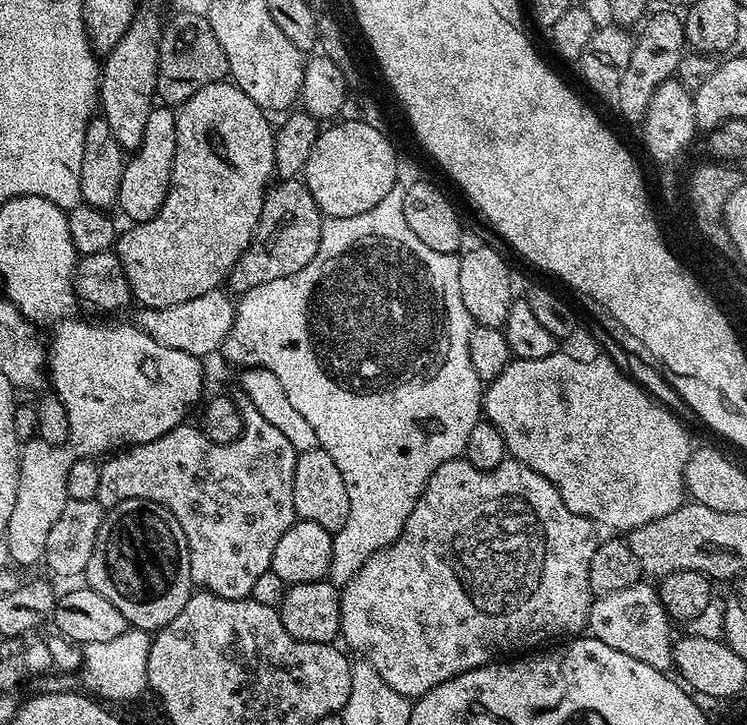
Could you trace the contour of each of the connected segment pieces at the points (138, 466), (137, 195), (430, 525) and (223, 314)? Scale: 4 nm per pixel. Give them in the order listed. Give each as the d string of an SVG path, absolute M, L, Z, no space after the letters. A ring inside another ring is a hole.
M248 396L239 399L244 432L237 440L215 444L199 427L172 428L157 440L109 455L100 464L96 495L105 510L124 500L149 500L170 510L186 534L193 585L227 600L251 597L255 580L272 567L274 546L298 519L294 510L296 448L282 430L258 414Z
M156 106L153 107L152 113L148 115L148 121L144 127L144 137L142 142L137 148L127 157L126 163L124 165L124 173L122 174L122 186L120 187L120 198L118 201L118 208L121 208L126 215L129 216L129 221L139 222L141 220L149 220L154 218L154 214L158 214L158 210L162 205L164 205L164 199L168 193L168 187L172 184L172 163L174 162L174 154L176 153L176 112L173 111L171 107L168 106Z
M457 458L442 462L434 474L424 483L415 506L404 523L399 538L387 548L376 552L359 568L343 585L340 594L340 636L354 651L359 659L368 664L398 694L409 698L419 698L427 694L434 686L446 682L455 676L461 676L475 668L491 664L503 652L516 654L519 648L532 648L543 640L552 640L555 636L572 638L585 631L588 623L588 612L593 602L592 591L588 585L590 578L590 558L598 543L597 529L593 521L586 516L572 512L566 506L562 494L542 474L518 460L505 458L497 468L475 468L466 458Z
M227 291L207 292L205 296L190 298L190 302L182 302L169 308L144 308L134 317L137 328L144 329L146 335L154 338L163 348L182 350L197 358L205 358L212 351L223 345L232 328L232 319L236 317L236 304Z

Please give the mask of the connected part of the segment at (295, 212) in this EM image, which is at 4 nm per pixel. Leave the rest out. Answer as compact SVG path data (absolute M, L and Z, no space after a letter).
M303 179L280 180L275 186L269 187L258 226L246 250L228 273L227 287L233 293L243 294L254 286L286 278L304 268L318 250L324 222L325 217L318 202L314 202L314 194L310 194Z

